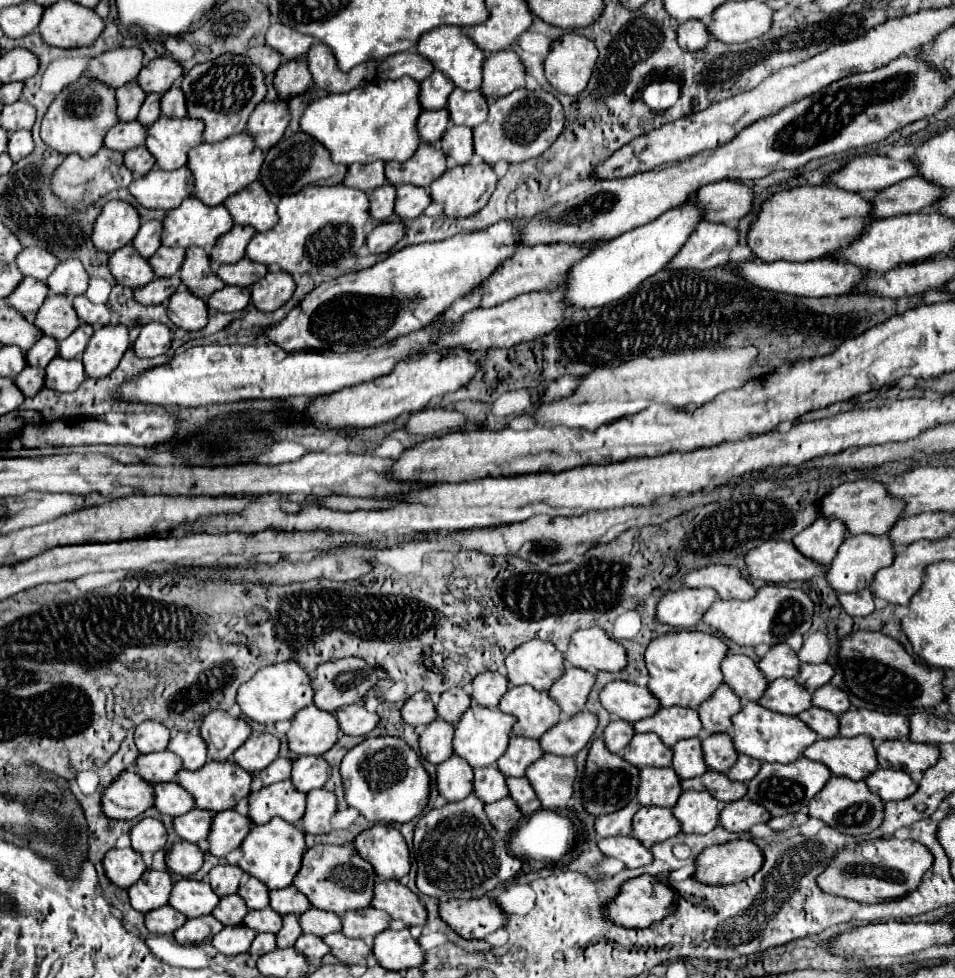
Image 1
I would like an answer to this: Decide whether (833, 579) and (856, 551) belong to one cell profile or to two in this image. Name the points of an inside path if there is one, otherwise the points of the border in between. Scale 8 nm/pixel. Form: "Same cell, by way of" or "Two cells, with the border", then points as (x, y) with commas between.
Same cell, by way of (840, 563)

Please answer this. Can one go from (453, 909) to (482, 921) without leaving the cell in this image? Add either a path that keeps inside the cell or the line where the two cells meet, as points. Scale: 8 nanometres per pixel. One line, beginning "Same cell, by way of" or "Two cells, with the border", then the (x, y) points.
Same cell, by way of (474, 920), (482, 918)

